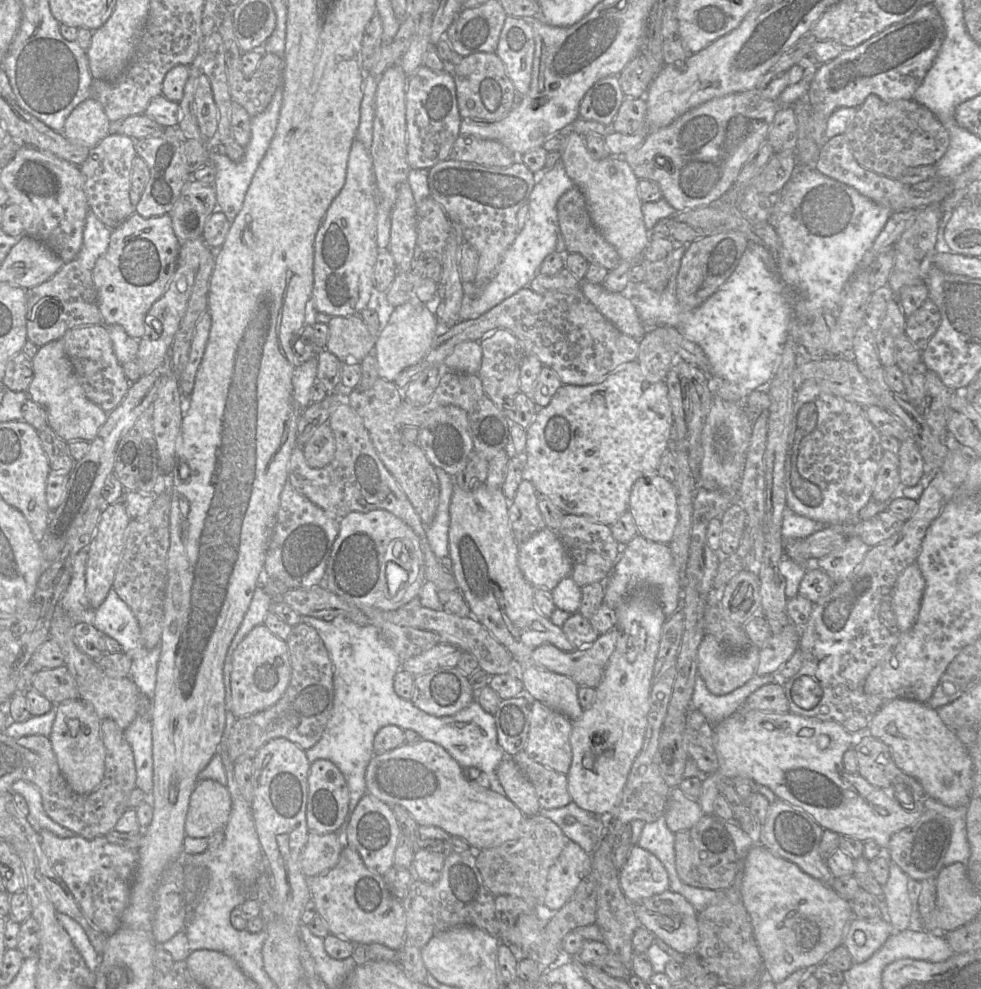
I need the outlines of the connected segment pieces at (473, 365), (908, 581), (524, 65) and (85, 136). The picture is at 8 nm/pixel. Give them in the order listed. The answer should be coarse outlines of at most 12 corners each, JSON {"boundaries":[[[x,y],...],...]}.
{"boundaries":[[[479,341],[457,344],[444,370],[477,374],[483,351]],[[912,563],[899,576],[892,608],[900,632],[913,627],[925,579]],[[507,15],[495,54],[515,87],[529,90],[534,52],[527,19]],[[88,98],[63,134],[91,149],[110,134],[102,105]]]}

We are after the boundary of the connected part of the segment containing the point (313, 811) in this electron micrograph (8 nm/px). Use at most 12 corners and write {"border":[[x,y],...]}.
{"border":[[329,760],[310,765],[306,822],[310,832],[344,825],[350,795]]}

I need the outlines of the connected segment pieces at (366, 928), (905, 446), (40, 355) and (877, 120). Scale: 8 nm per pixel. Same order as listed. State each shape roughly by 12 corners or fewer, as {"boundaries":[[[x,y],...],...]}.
{"boundaries":[[[345,845],[308,877],[329,932],[400,951],[401,901]],[[913,436],[897,457],[902,485],[917,485],[925,462]],[[61,338],[39,347],[26,392],[67,442],[108,413],[86,397]],[[874,94],[844,134],[862,167],[934,166],[947,130],[915,100]]]}

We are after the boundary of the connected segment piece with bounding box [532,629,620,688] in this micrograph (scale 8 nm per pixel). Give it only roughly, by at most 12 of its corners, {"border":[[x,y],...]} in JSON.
{"border":[[612,629],[590,645],[533,651],[538,667],[596,688],[619,637]]}

